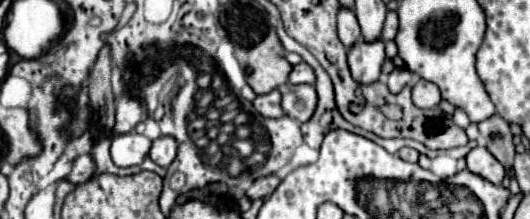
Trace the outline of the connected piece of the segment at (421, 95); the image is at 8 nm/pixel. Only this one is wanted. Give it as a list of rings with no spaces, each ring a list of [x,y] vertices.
[[[417,79],[417,83],[413,85],[413,103],[421,109],[433,109],[439,105],[439,101],[441,101],[441,95],[437,85],[425,79]]]

